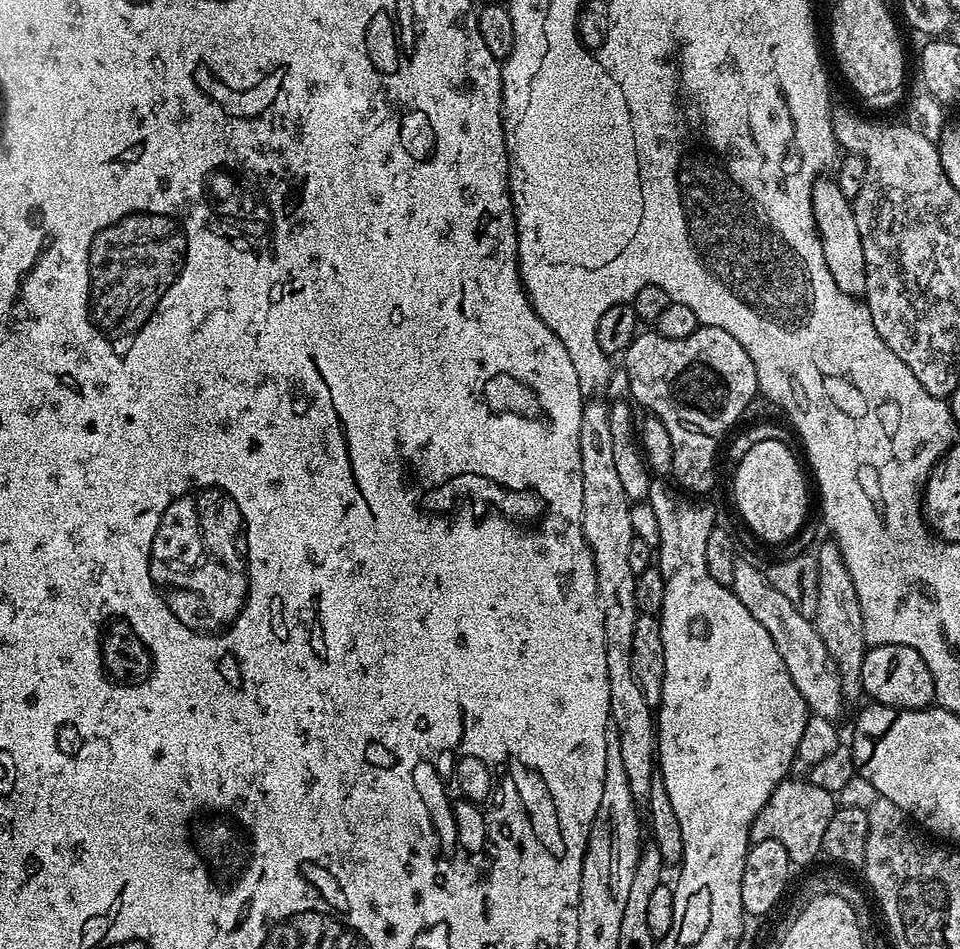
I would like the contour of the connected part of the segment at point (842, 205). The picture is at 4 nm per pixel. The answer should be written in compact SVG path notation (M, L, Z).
M821 178L812 186L812 213L816 232L822 242L822 258L830 270L830 278L842 294L863 297L866 290L866 254L862 254L862 238L858 234L858 222L854 222L852 200L842 194L835 179Z

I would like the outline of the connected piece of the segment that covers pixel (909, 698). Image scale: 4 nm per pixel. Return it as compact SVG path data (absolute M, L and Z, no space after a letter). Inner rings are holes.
M874 644L867 649L865 661L862 662L863 695L869 701L885 704L897 710L919 710L927 708L936 699L936 683L930 674L930 666L922 662L922 654L910 646L901 644Z

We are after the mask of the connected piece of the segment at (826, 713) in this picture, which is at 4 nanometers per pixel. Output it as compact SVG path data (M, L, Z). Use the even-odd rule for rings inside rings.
M737 563L731 589L735 592L738 602L742 602L742 606L746 606L746 610L750 610L750 614L754 614L758 622L762 622L766 634L770 634L778 654L782 654L782 662L786 662L790 678L794 678L794 686L798 686L798 694L802 694L806 702L809 713L833 722L839 721L839 716L846 709L839 674L833 668L826 645L819 637L813 621L798 614L793 604L783 594L778 594L778 590L774 590L767 575L761 569L759 572L752 564Z

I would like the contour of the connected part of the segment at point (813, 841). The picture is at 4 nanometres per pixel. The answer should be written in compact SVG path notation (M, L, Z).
M786 778L770 794L766 806L754 818L752 823L752 844L773 840L786 846L788 856L793 865L808 864L822 852L822 834L826 834L826 826L830 826L830 818L834 818L838 800L833 793L822 790L822 786L814 786L812 781Z

